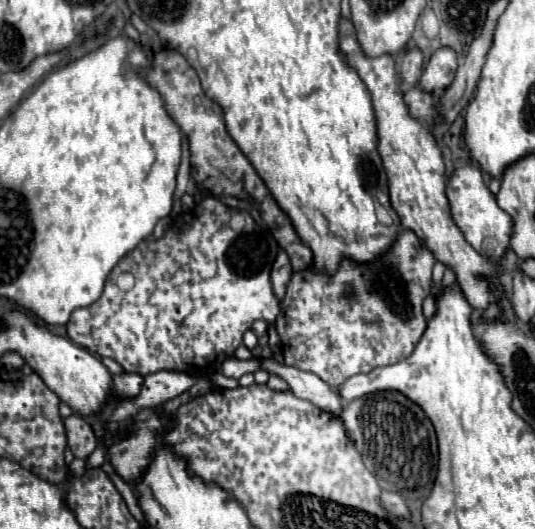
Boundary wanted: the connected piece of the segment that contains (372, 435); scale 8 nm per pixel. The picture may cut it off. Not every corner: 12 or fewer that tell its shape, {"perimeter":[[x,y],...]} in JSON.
{"perimeter":[[401,392],[347,402],[339,418],[383,490],[431,494],[437,438]]}

